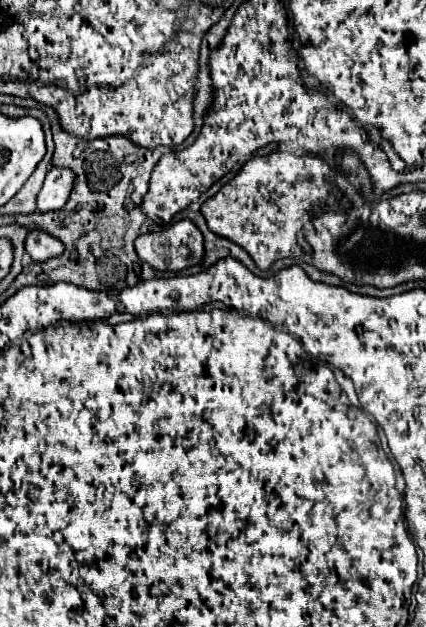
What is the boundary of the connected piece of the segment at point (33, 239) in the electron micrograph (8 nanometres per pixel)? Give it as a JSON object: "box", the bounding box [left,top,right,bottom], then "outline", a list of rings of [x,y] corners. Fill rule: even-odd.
{"box":[25,231,65,263],"outline":[[[31,231],[27,235],[27,241],[25,241],[25,251],[33,261],[39,263],[39,261],[51,259],[51,257],[63,255],[65,247],[55,237],[51,237],[51,235],[43,233],[43,231]]]}

